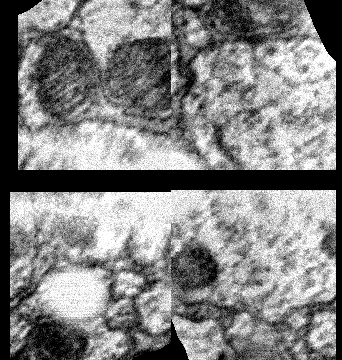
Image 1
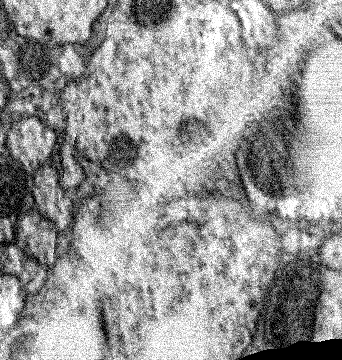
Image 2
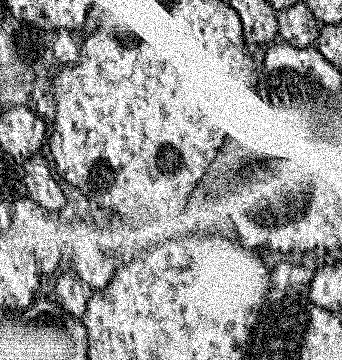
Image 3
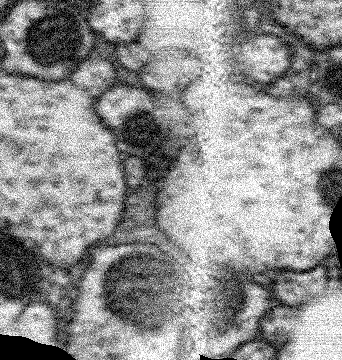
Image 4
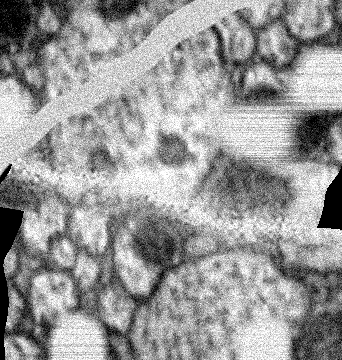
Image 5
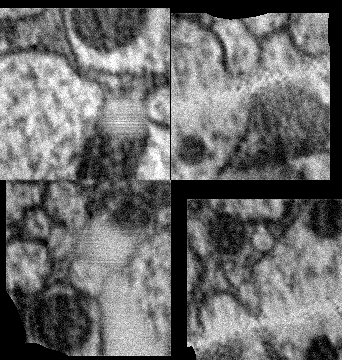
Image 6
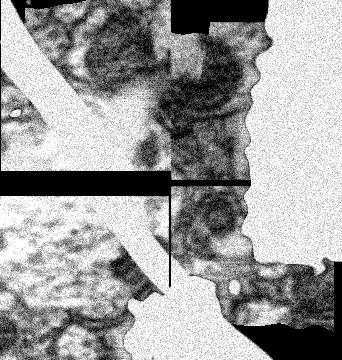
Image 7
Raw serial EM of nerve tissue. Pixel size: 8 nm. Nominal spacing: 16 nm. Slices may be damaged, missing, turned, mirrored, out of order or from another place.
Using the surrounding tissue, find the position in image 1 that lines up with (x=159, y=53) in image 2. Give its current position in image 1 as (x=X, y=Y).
(x=236, y=243)

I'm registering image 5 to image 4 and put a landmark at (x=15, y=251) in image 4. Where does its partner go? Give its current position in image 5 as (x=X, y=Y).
(x=305, y=344)

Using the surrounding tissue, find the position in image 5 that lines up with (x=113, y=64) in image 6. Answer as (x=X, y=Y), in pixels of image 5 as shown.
(x=319, y=263)

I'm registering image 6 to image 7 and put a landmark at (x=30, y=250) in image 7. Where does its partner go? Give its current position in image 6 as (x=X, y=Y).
(x=319, y=267)

